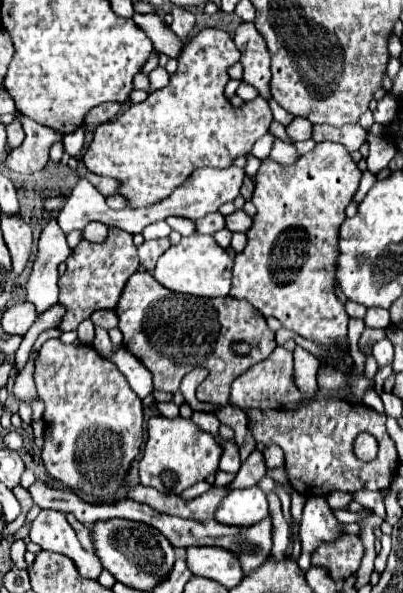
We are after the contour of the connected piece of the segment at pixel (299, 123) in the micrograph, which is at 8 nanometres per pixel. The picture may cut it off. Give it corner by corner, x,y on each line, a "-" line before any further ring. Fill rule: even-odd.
293,119
291,125
287,127
287,133
293,141
307,141
307,139
311,139
313,125
309,121
303,121
303,119

